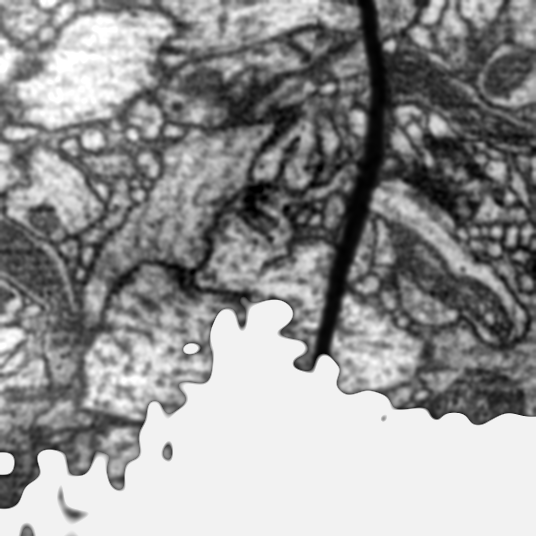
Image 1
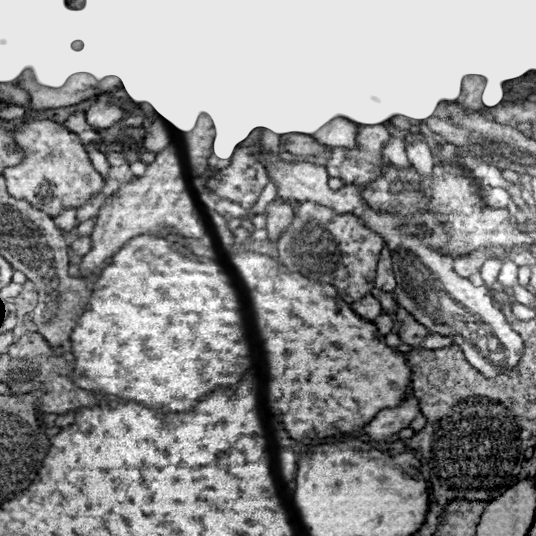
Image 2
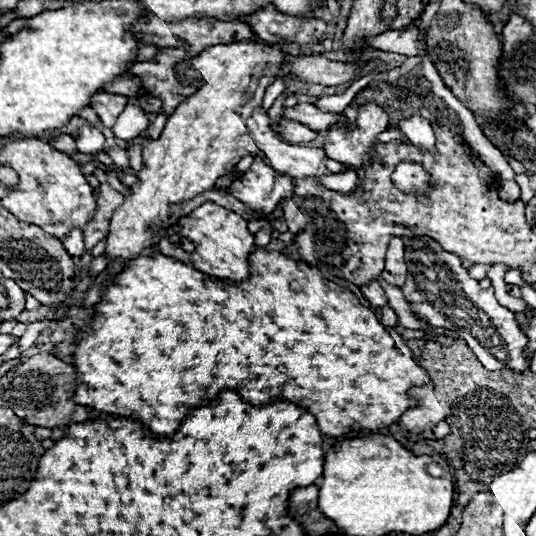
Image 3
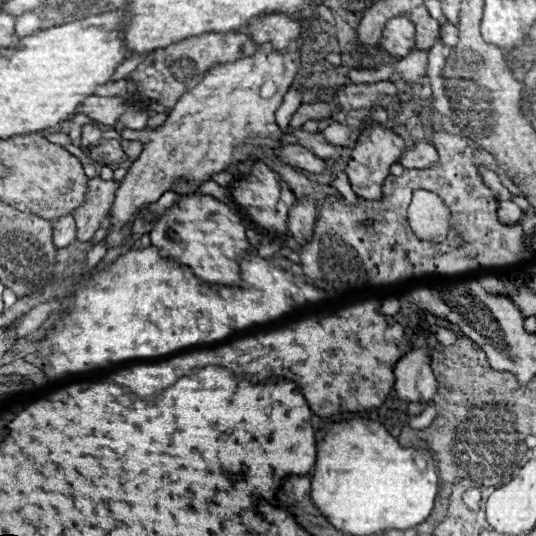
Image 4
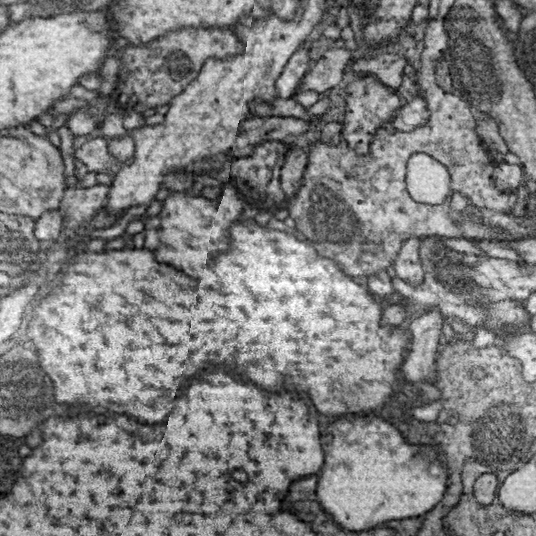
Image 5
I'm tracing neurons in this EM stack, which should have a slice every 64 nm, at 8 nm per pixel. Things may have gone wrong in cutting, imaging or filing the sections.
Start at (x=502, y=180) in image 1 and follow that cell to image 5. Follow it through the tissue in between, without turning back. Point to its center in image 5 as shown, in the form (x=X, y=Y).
(x=508, y=178)

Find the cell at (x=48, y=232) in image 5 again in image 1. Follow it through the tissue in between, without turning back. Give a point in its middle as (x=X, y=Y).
(x=70, y=250)

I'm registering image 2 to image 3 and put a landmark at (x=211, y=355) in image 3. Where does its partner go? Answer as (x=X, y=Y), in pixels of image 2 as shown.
(x=225, y=336)

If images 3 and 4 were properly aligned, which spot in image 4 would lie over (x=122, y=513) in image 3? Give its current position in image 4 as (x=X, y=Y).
(x=106, y=468)

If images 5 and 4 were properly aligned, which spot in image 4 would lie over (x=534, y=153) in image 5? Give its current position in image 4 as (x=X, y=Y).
(x=534, y=189)

